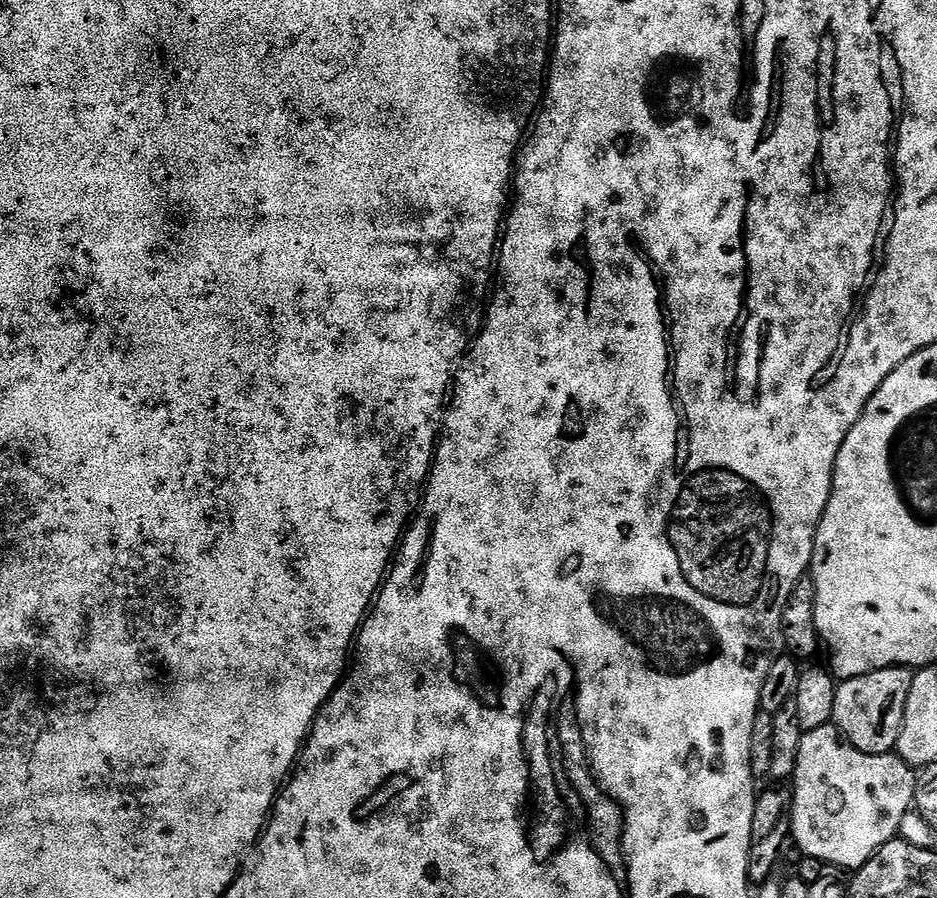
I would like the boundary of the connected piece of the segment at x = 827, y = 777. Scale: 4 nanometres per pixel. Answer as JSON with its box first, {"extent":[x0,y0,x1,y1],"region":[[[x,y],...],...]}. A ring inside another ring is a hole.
{"extent":[791,726,917,868],"region":[[[834,726],[810,730],[804,733],[802,746],[798,750],[798,762],[792,794],[791,839],[801,848],[804,856],[823,860],[825,865],[837,864],[840,868],[861,868],[886,842],[899,833],[902,818],[913,811],[916,799],[917,773],[911,764],[899,755],[875,756],[862,754],[852,744],[845,742]]]}

